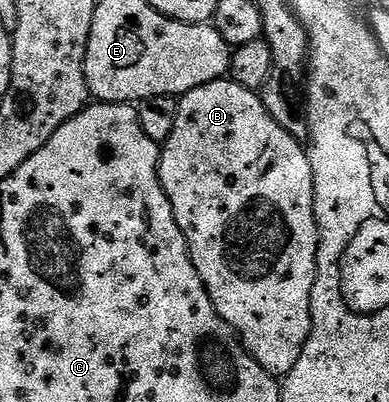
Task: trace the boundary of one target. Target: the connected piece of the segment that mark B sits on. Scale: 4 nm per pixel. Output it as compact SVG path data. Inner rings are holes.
M224 78L214 80L205 86L197 86L184 96L178 97L177 126L173 126L173 134L162 141L159 154L159 181L173 206L173 214L177 218L177 226L187 239L187 249L193 258L193 266L197 266L197 274L201 274L201 282L205 282L205 290L221 318L235 331L243 348L263 369L276 378L286 378L297 366L297 358L301 358L301 350L311 333L311 295L315 285L315 269L319 266L319 227L315 217L315 187L313 186L313 170L311 159L307 156L307 148L300 141L292 138L287 131L265 110L259 92L245 90L235 80Z

